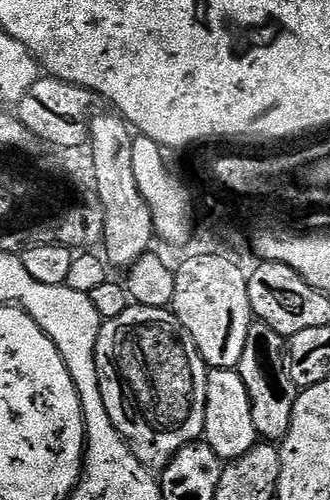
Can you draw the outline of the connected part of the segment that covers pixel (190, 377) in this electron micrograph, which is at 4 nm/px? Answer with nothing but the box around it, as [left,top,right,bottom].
[95,305,209,469]

